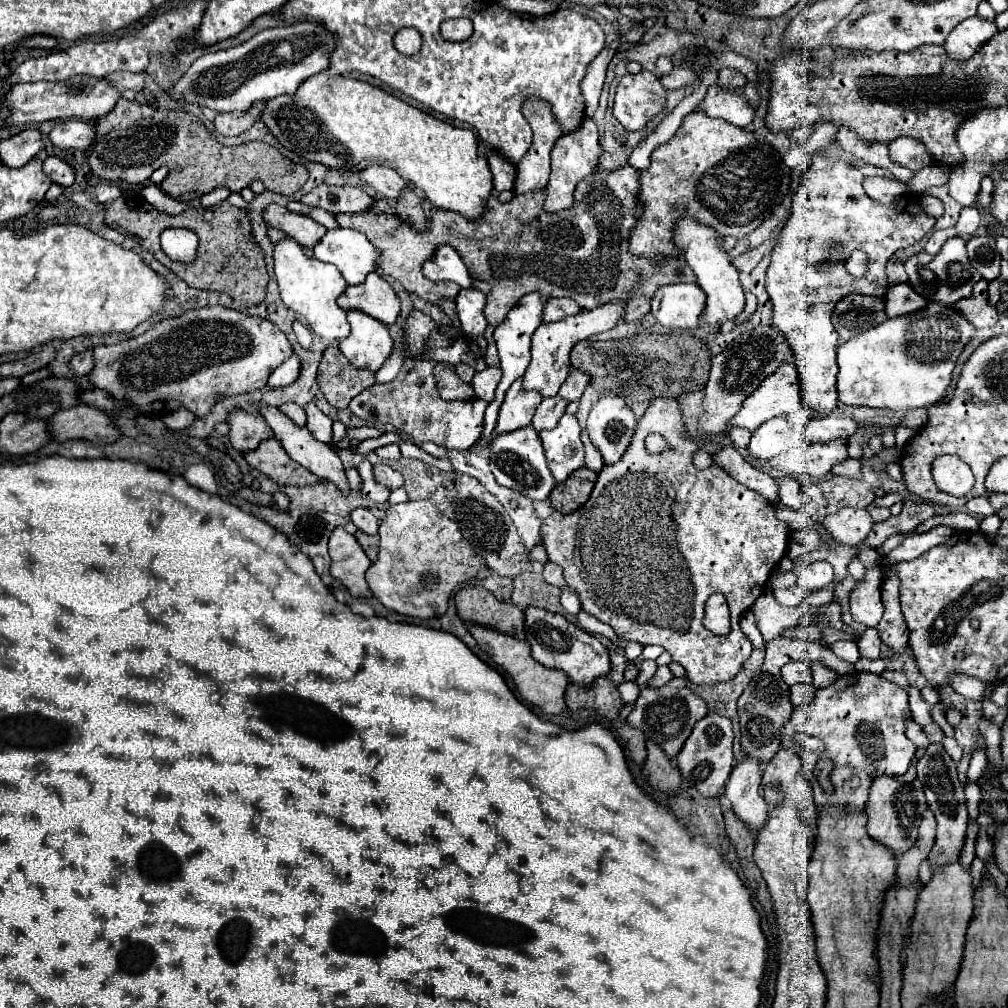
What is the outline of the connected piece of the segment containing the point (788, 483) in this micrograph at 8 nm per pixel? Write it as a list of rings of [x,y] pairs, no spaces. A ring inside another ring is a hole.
[[[776,477],[778,483],[778,499],[790,509],[800,509],[802,507],[802,491],[800,485],[794,477]]]

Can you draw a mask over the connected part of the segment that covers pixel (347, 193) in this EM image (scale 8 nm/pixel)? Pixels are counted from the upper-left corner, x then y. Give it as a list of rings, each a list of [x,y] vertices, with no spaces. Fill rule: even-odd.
[[[318,185],[312,189],[312,193],[304,195],[300,199],[306,205],[326,209],[330,213],[362,213],[370,211],[376,203],[374,197],[364,193],[360,187],[330,187],[330,185]]]

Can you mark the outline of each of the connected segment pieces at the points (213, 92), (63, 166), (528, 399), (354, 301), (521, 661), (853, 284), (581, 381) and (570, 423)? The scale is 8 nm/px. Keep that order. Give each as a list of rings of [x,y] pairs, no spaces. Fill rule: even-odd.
[[[294,23],[266,29],[236,47],[204,53],[168,93],[172,99],[198,103],[220,113],[248,111],[256,101],[268,101],[284,93],[294,95],[302,81],[328,67],[332,49],[334,37],[318,23]]]
[[[48,155],[44,161],[44,173],[62,187],[70,187],[74,183],[74,175],[76,175],[74,167],[68,161],[64,161],[60,157],[52,157],[52,155]]]
[[[516,379],[512,387],[506,391],[494,433],[516,431],[530,425],[532,415],[540,405],[540,401],[542,401],[542,395],[538,391],[526,391],[522,387],[522,379]]]
[[[370,273],[362,285],[350,285],[344,295],[340,295],[338,305],[346,311],[362,311],[392,327],[398,323],[400,299],[386,279],[378,273]]]
[[[468,623],[466,625],[468,631],[472,633],[472,637],[478,641],[480,649],[484,653],[488,653],[502,669],[506,669],[506,673],[512,677],[518,693],[532,705],[536,705],[538,709],[542,709],[544,713],[548,715],[558,715],[558,713],[564,713],[566,711],[566,703],[564,703],[564,693],[566,693],[566,687],[570,683],[570,679],[562,673],[562,671],[556,671],[556,669],[548,669],[544,667],[542,663],[538,663],[536,659],[532,659],[530,655],[530,645],[526,641],[518,641],[510,635],[504,635],[504,633],[496,633],[496,631],[490,631],[488,627],[480,627],[480,625],[474,625],[474,623]]]
[[[828,153],[812,155],[802,187],[794,195],[790,217],[772,249],[772,261],[768,265],[772,271],[766,271],[772,321],[794,353],[802,381],[802,405],[812,417],[830,415],[838,407],[838,333],[830,323],[836,303],[850,293],[884,297],[888,291],[888,259],[898,249],[920,241],[936,223],[936,219],[920,207],[918,195],[906,193],[894,203],[882,205],[864,193],[862,181],[864,175],[852,163]],[[854,249],[868,255],[868,269],[862,277],[852,277],[844,267]],[[826,269],[832,269],[832,273]]]
[[[572,369],[570,375],[568,375],[568,379],[562,383],[558,395],[560,395],[564,401],[568,401],[568,403],[580,401],[586,385],[588,385],[588,375],[582,373],[582,371],[578,371],[578,369]]]
[[[564,415],[556,429],[540,431],[544,455],[556,483],[562,483],[572,471],[584,467],[584,445],[580,433],[582,429],[574,415]]]

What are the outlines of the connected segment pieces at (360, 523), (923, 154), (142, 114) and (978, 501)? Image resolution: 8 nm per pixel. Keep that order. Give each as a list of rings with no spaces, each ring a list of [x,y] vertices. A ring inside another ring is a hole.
[[[358,507],[358,509],[352,509],[350,511],[350,521],[356,525],[356,529],[368,533],[368,535],[376,535],[378,533],[378,521],[376,517],[364,509],[364,507]]]
[[[898,137],[890,143],[890,157],[900,163],[902,167],[908,167],[910,171],[920,171],[926,165],[934,163],[934,159],[930,157],[926,145],[918,139],[910,139],[910,137]]]
[[[120,99],[116,109],[102,119],[96,119],[96,139],[86,151],[92,173],[102,181],[118,181],[126,185],[142,185],[150,175],[166,165],[170,175],[164,181],[164,191],[170,197],[184,193],[210,193],[218,187],[228,187],[240,193],[252,181],[262,181],[266,189],[282,195],[294,195],[308,179],[308,171],[300,163],[292,163],[278,149],[264,141],[250,141],[236,147],[226,147],[204,127],[204,123],[186,111],[158,111],[138,101]]]
[[[974,497],[966,503],[966,509],[972,513],[972,515],[980,515],[980,517],[988,517],[988,515],[994,515],[994,509],[990,507],[988,499],[986,497]]]

